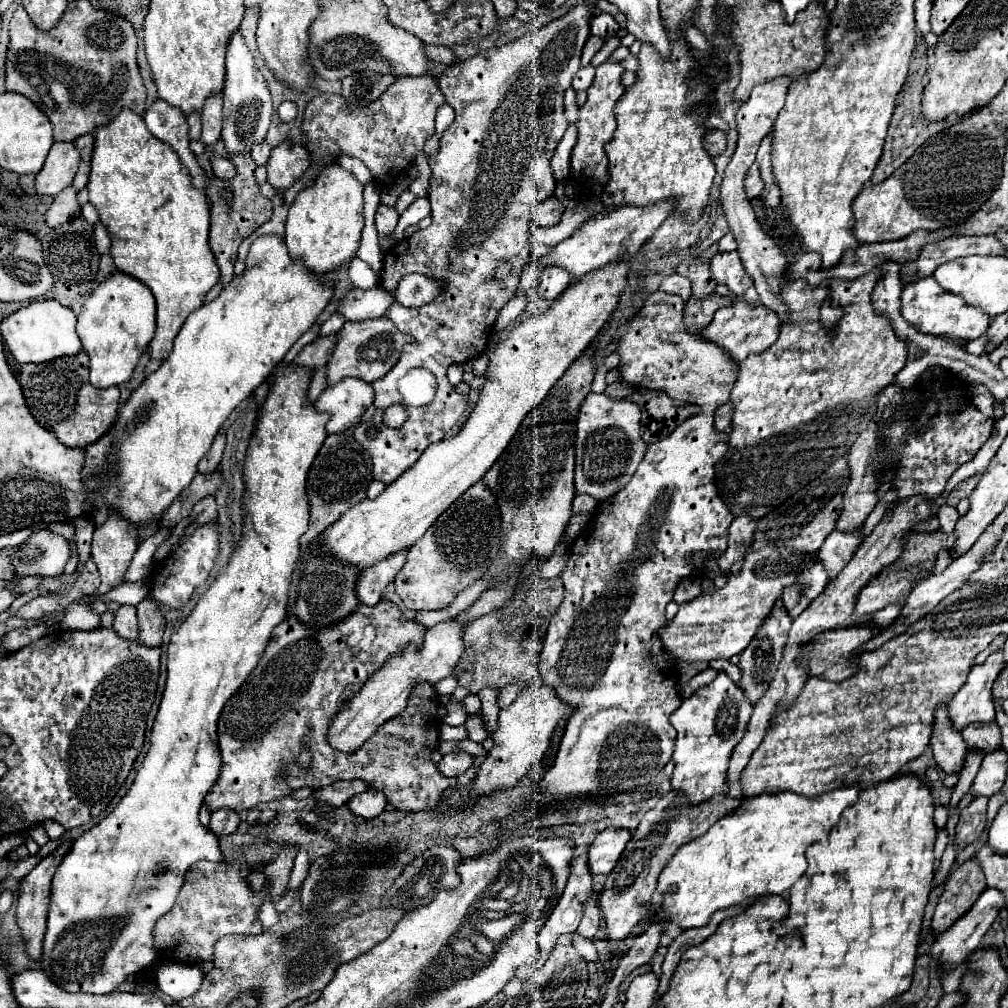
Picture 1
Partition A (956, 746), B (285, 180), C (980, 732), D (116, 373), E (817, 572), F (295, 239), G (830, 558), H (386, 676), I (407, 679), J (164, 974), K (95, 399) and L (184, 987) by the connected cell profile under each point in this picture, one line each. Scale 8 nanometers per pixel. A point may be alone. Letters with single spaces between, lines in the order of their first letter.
A
B
C
D
E
F
G
H I
J L
K

